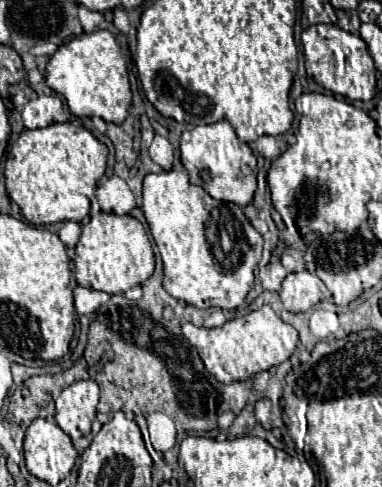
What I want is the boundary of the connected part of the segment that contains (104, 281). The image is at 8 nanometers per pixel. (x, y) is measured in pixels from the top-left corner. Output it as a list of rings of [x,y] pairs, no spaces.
[[[104,211],[88,217],[76,245],[74,269],[78,285],[104,293],[126,293],[128,289],[142,285],[154,273],[154,251],[142,223],[132,215]]]

